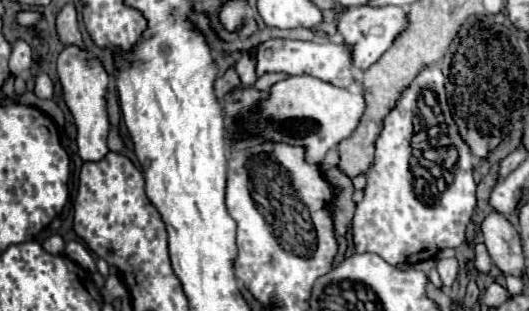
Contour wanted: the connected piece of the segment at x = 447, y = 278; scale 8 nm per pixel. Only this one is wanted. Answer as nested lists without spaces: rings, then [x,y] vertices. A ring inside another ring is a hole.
[[[455,258],[441,259],[436,262],[436,268],[441,281],[446,288],[452,288],[453,280],[456,279],[458,263]]]

